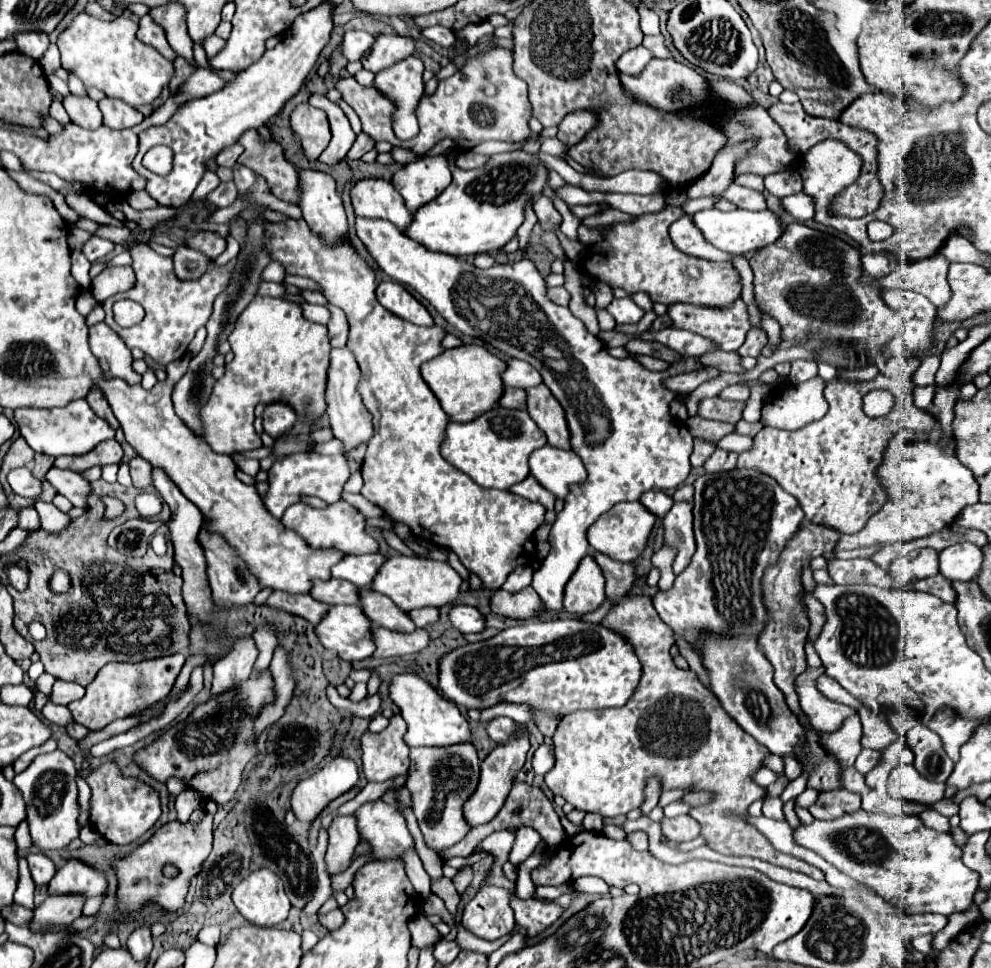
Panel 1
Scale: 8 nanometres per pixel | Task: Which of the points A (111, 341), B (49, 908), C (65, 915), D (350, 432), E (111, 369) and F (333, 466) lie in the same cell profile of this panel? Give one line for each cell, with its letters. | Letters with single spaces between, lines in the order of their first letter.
A E
B C
D
F

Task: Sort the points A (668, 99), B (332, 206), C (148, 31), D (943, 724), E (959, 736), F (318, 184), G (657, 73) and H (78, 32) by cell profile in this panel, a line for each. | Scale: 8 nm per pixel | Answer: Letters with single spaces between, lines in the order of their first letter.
A G
B F
C
D E
H

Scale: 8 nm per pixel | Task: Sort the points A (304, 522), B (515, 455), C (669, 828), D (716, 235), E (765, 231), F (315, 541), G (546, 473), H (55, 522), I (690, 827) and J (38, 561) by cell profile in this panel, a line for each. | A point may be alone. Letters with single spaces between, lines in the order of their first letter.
A F
B
C I
D E
G
H
J

